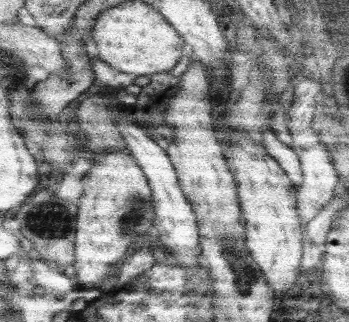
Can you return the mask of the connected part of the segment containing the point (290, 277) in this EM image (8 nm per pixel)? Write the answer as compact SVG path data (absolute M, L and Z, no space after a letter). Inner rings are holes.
M270 124L262 128L261 137L266 149L260 143L252 141L249 135L244 135L242 130L231 133L232 145L228 159L234 165L235 179L238 181L239 206L242 207L242 217L246 225L246 249L254 257L269 286L274 291L284 291L292 287L292 283L300 275L300 269L302 273L316 271L320 267L324 251L312 251L310 238L304 234L307 221L300 219L297 212L294 187L298 187L304 180L298 153L278 141L278 137L272 133ZM276 161L280 163L280 167Z

